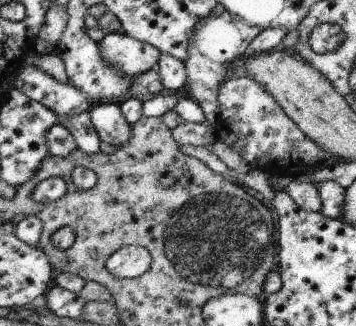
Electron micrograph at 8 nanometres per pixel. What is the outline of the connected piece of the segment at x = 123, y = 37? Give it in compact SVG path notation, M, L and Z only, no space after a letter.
M124 32L107 34L98 44L103 62L129 76L138 76L153 69L161 56L159 48Z

